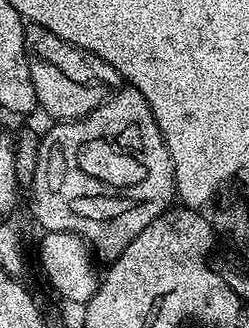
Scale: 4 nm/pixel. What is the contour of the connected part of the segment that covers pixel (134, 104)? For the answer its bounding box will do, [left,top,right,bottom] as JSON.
[30,87,176,263]

